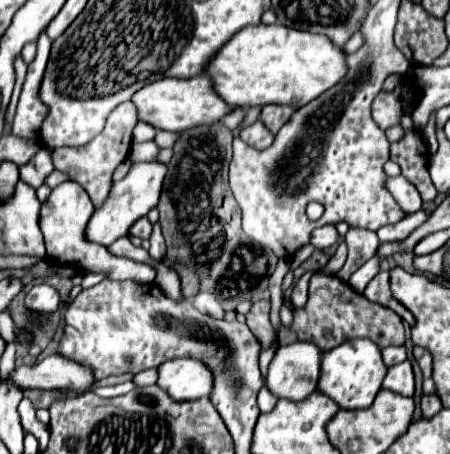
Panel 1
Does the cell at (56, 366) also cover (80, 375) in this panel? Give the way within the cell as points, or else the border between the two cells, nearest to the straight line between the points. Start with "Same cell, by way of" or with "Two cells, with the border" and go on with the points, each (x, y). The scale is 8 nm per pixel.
Same cell, by way of (68, 372)

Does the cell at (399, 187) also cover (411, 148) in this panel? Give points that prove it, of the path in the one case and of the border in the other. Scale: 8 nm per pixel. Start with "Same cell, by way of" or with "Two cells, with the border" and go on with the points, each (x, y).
Two cells, with the border (402, 175), (409, 182), (411, 182), (411, 184), (413, 184), (415, 188), (417, 188), (424, 203)

